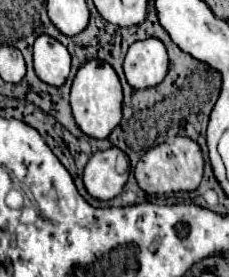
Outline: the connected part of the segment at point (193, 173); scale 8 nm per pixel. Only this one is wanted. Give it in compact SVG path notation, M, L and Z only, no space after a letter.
M185 135L173 137L171 143L161 143L153 147L153 155L143 155L135 167L135 179L139 187L147 193L175 193L175 191L193 191L203 179L203 151L197 141Z

